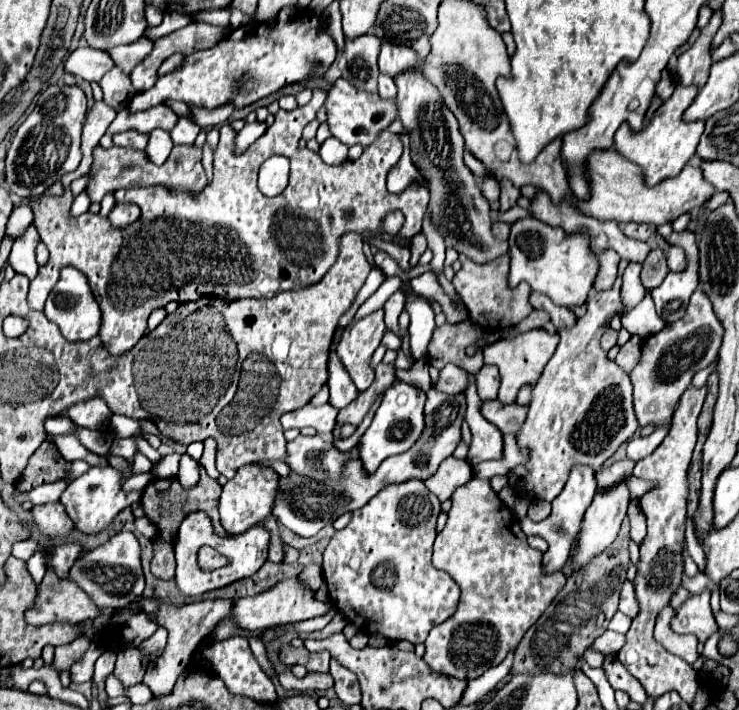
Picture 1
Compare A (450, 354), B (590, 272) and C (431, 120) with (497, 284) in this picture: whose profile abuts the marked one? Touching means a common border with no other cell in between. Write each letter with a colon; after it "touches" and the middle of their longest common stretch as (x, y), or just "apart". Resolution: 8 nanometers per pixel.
A: touches (476, 324)
B: touches (508, 274)
C: touches (483, 263)

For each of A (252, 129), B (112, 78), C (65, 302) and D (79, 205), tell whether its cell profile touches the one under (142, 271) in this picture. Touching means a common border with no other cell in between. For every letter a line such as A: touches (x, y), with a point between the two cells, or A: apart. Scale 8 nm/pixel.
A: touches (247, 147)
B: touches (110, 105)
C: touches (89, 286)
D: touches (71, 213)

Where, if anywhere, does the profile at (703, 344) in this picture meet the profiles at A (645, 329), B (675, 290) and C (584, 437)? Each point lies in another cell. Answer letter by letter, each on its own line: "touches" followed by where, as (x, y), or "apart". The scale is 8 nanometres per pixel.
A: touches (656, 332)
B: touches (686, 308)
C: touches (631, 399)

